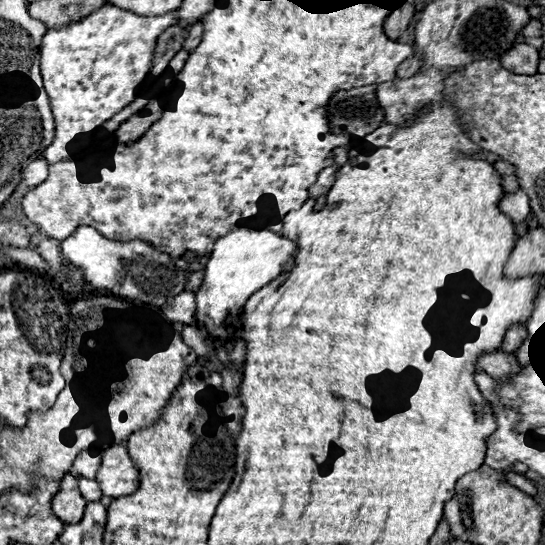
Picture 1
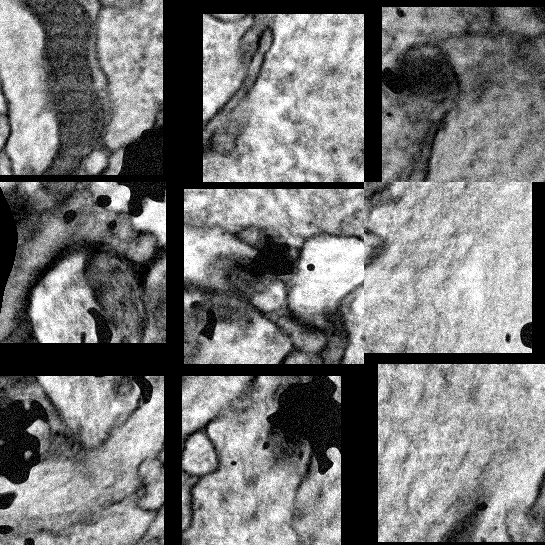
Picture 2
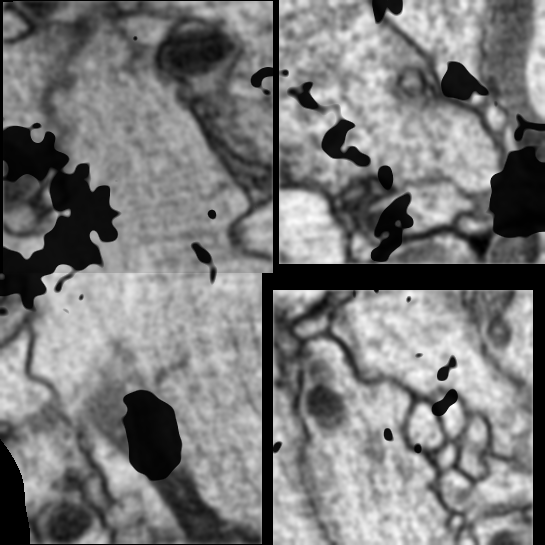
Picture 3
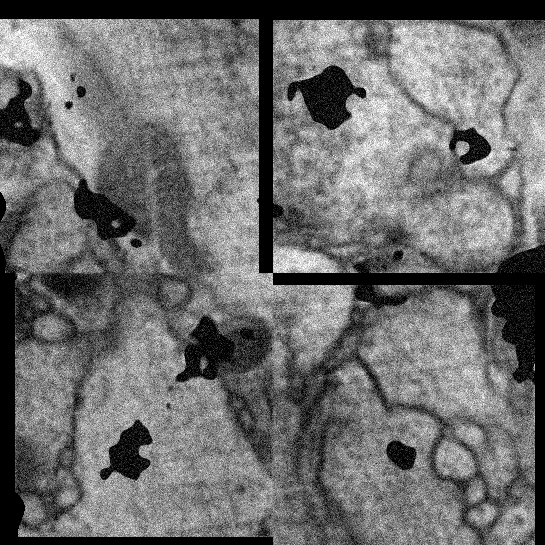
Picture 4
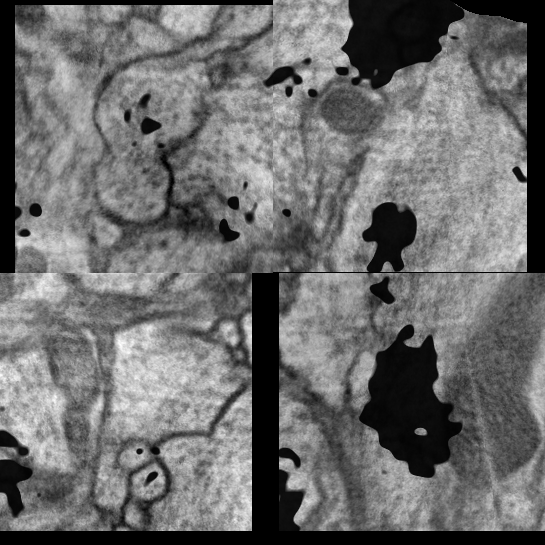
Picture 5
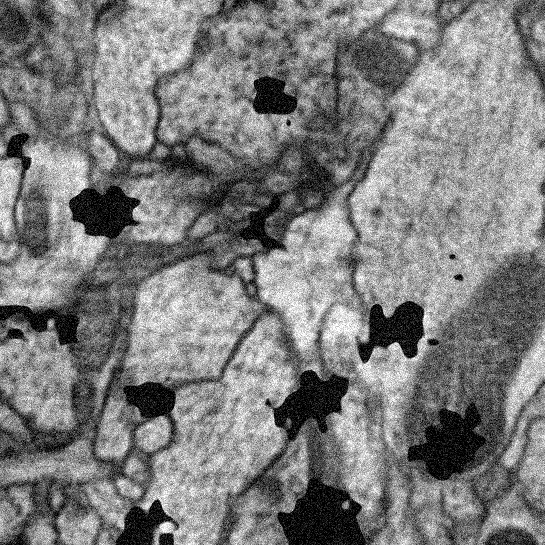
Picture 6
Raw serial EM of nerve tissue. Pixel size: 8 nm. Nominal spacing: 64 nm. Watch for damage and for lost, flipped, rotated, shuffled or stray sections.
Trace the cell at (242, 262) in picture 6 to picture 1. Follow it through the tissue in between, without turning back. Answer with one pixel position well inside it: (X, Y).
(181, 309)

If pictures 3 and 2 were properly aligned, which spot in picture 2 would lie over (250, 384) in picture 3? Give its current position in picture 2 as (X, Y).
(388, 408)

